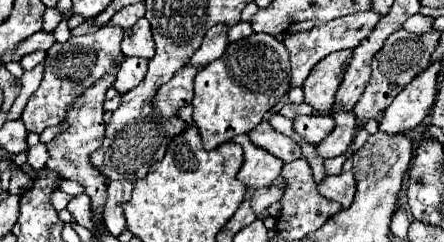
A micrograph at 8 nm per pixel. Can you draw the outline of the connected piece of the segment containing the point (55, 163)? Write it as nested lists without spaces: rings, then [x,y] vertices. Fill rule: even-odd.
[[[118,64],[114,68],[110,68],[110,72],[106,72],[106,76],[98,82],[94,82],[86,94],[78,96],[78,100],[74,100],[74,104],[70,104],[70,112],[66,114],[66,130],[56,134],[52,142],[48,142],[48,162],[46,168],[60,172],[66,180],[74,180],[80,182],[86,188],[86,194],[92,200],[92,210],[96,220],[102,220],[102,206],[106,202],[106,182],[108,178],[102,176],[90,162],[90,152],[94,152],[96,148],[100,148],[102,144],[102,136],[104,136],[104,120],[102,120],[102,104],[104,104],[104,94],[108,88],[112,88],[114,80],[116,80],[116,72],[118,72]]]

